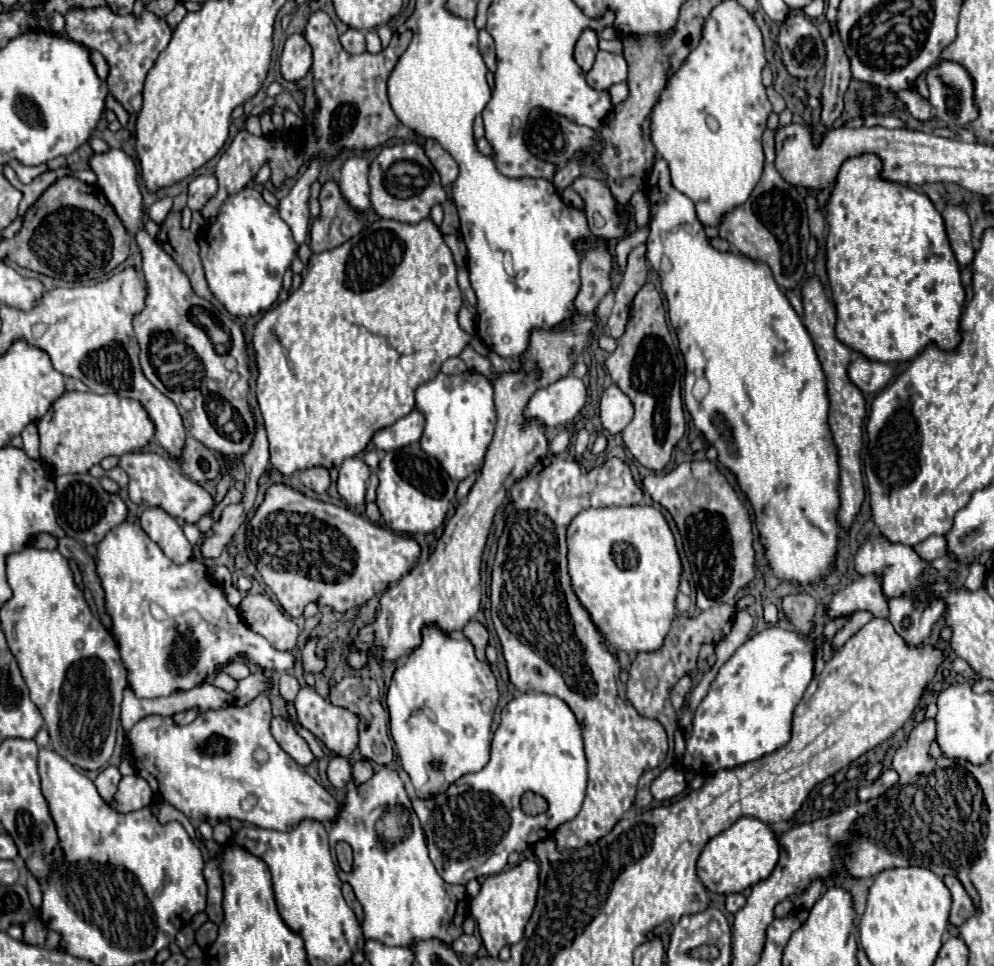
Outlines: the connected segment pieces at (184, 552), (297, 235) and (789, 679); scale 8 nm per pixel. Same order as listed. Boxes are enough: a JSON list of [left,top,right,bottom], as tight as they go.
[[140,508,192,564],[278,160,320,246],[682,626,814,778]]

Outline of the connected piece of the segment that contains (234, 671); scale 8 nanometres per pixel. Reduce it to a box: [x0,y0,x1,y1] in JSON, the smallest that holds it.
[222,658,250,680]

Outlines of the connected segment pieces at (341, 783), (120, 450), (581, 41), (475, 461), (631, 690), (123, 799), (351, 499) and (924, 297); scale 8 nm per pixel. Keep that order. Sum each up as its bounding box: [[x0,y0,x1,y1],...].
[[328,756,352,790],[38,392,154,474],[574,28,598,72],[416,372,496,482],[628,604,736,758],[112,774,154,812],[336,456,370,506],[826,154,964,362]]

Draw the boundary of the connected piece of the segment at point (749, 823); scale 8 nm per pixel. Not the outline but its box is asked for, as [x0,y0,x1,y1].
[696,818,778,894]

